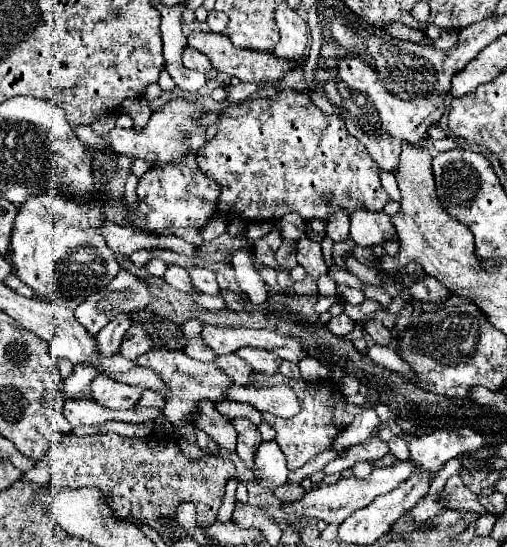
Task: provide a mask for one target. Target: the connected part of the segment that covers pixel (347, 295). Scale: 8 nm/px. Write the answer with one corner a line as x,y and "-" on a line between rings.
339,286
337,288
337,294
346,302
352,305
358,305
365,299
362,291
346,286

